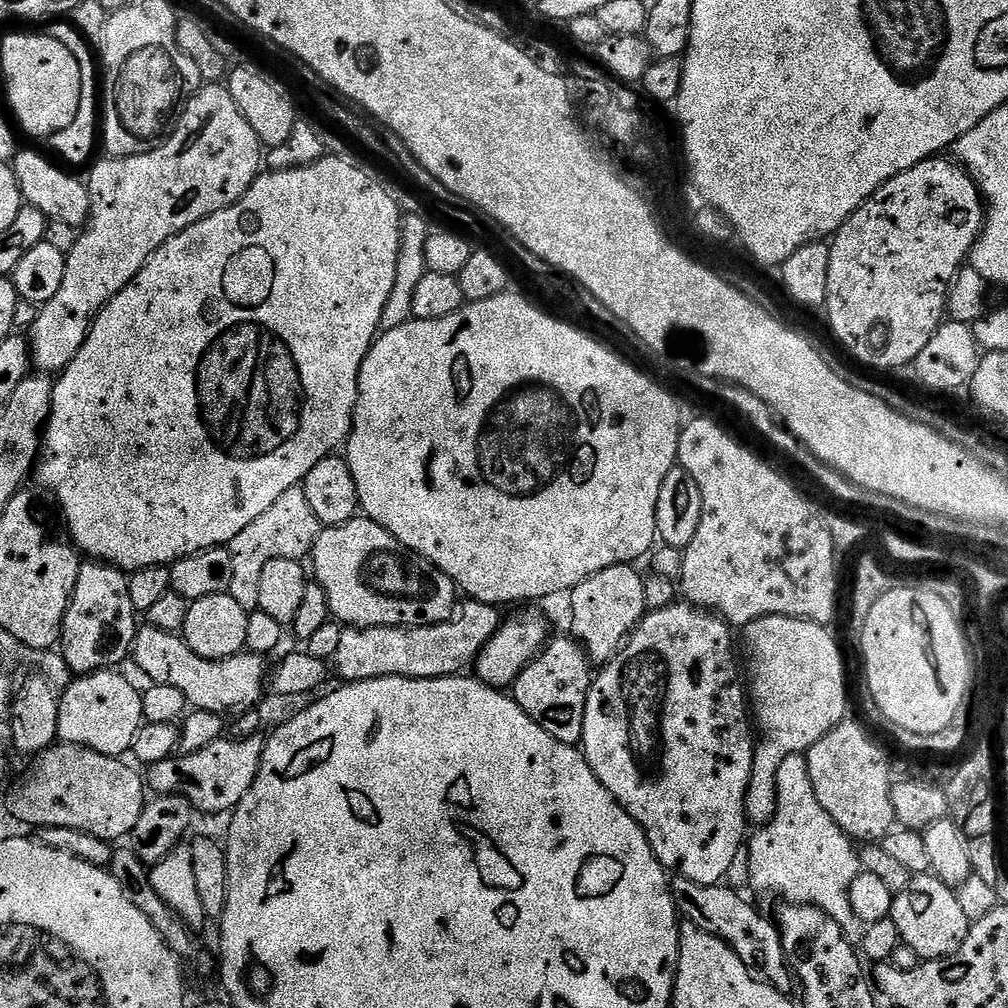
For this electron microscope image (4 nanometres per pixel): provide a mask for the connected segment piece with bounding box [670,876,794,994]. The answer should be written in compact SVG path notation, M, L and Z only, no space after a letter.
M676 876L671 881L670 891L677 913L687 923L726 941L738 954L738 958L742 958L747 968L755 970L779 992L791 993L791 988L794 988L794 973L784 953L780 929L769 917L767 920L746 897L739 896L735 887L724 882L702 886L698 882L690 882L686 878Z

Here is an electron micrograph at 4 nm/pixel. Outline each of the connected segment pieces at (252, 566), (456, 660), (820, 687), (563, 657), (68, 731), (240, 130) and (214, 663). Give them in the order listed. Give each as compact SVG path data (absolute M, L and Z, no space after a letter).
M297 486L286 490L266 514L254 518L238 538L227 545L228 553L232 556L234 575L230 581L230 590L227 595L242 606L242 610L253 613L258 609L258 578L262 578L262 566L266 562L274 562L274 558L290 558L303 561L311 553L316 540L320 537L322 525L320 519L310 510L310 502L306 502L303 487Z
M468 598L459 605L457 611L453 612L451 620L447 620L441 624L418 626L417 628L391 628L390 626L382 626L381 628L354 628L344 626L342 627L342 638L338 641L338 654L334 661L335 675L337 672L342 678L341 681L349 684L357 684L363 680L373 680L374 678L386 678L387 676L408 676L411 680L436 680L439 676L459 676L465 670L471 669L475 665L478 654L484 649L486 642L490 642L490 638L494 638L494 634L500 629L502 623L502 615L500 616L500 612L501 609L495 604L484 604L481 600Z
M763 616L743 629L744 636L748 639L748 652L752 655L750 700L754 705L754 720L758 725L754 766L744 803L745 821L753 829L766 827L774 818L778 806L776 779L782 762L786 762L786 758L791 756L807 753L814 742L834 730L846 718L847 712L844 711L848 708L848 688L844 685L844 660L840 657L840 648L836 645L835 638L828 631L825 625L789 616Z
M549 639L544 649L522 670L516 683L511 685L510 692L517 706L538 722L542 730L549 732L558 742L576 746L582 738L586 698L592 688L594 668L579 643L575 639L567 639Z
M109 670L76 676L73 684L62 692L59 697L58 737L63 743L76 744L98 754L119 758L133 751L136 735L145 723L142 692L122 673L120 670Z
M223 83L204 84L200 91L184 105L172 135L169 136L168 141L161 148L155 148L153 152L147 152L141 156L118 156L103 159L100 161L97 159L91 165L91 168L93 167L92 173L86 176L88 197L90 198L90 214L88 215L86 227L80 232L80 237L74 246L74 250L70 250L66 254L66 274L62 278L62 286L58 289L58 294L54 294L54 298L50 298L50 302L46 302L37 311L40 313L37 314L36 321L32 324L30 364L33 369L39 370L44 374L63 373L64 369L68 367L68 363L76 357L78 350L86 342L88 332L92 329L92 322L96 319L96 315L143 270L144 265L148 263L151 256L164 243L170 238L174 238L182 230L186 230L190 226L202 222L202 218L212 216L218 210L226 210L229 206L238 203L244 197L246 190L256 181L257 176L262 171L262 145L258 137L254 134L254 130L250 130L250 122L246 122L246 118L242 118L242 110L238 110L238 106L234 106L234 98L230 98L227 87Z
M144 626L136 633L130 656L133 661L136 659L137 666L149 676L152 684L182 690L186 702L197 712L239 718L257 707L264 692L266 696L266 660L255 652L245 650L239 656L228 656L225 660L207 660L190 650L183 635Z

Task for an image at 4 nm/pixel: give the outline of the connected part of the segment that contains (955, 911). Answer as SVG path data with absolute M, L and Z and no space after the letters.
M931 874L913 875L912 881L893 895L890 918L898 926L903 944L910 946L910 950L918 950L921 961L953 956L966 942L970 927L957 893Z

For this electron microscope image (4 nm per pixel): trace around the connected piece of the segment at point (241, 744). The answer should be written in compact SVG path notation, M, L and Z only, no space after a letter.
M248 734L240 738L244 740L221 738L213 742L206 750L173 755L147 769L147 787L151 791L153 788L153 793L156 796L181 796L182 799L192 803L192 807L197 813L205 812L208 816L214 815L215 812L231 813L238 806L238 802L242 802L242 798L246 798L246 790L250 790L250 786L260 769L265 741L259 740L258 737L259 735L256 734Z

